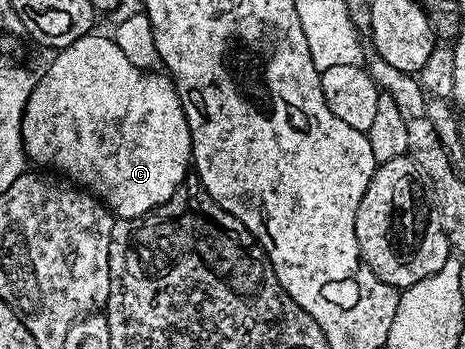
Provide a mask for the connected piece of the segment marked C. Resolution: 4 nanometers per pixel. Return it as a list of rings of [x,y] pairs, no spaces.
[[[83,39],[69,49],[57,50],[53,54],[54,62],[47,67],[46,74],[41,74],[38,77],[38,85],[28,99],[26,114],[22,117],[22,142],[26,147],[26,156],[31,162],[39,161],[40,164],[47,165],[47,167],[42,166],[47,170],[55,169],[55,171],[50,171],[61,175],[67,182],[93,193],[110,210],[115,218],[129,219],[132,217],[142,217],[146,213],[151,213],[156,207],[160,207],[170,196],[183,188],[185,181],[182,180],[186,177],[186,169],[188,173],[192,165],[188,119],[182,110],[182,104],[178,98],[174,82],[170,80],[169,76],[163,75],[158,71],[147,71],[140,67],[132,67],[132,63],[128,63],[128,59],[122,57],[122,52],[114,48],[113,40],[90,40]]]

